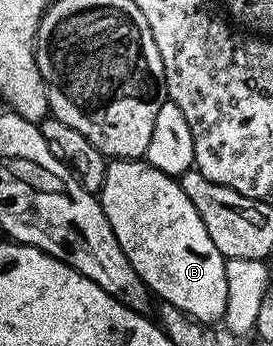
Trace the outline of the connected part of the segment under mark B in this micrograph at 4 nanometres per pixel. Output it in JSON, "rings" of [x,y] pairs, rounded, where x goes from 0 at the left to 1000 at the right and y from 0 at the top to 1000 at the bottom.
{"rings":[[[436,457],[388,483],[366,581],[381,624],[396,624],[396,647],[410,647],[410,671],[425,671],[440,717],[454,717],[454,740],[469,740],[484,775],[498,775],[531,809],[553,853],[579,858],[582,850],[593,873],[659,890],[659,902],[703,913],[722,931],[810,934],[821,890],[835,890],[832,746],[791,705],[777,705],[777,682],[762,682],[762,659],[747,659],[733,613],[718,613],[718,601],[703,601],[703,578],[674,566],[663,523],[557,486],[531,462]]]}

